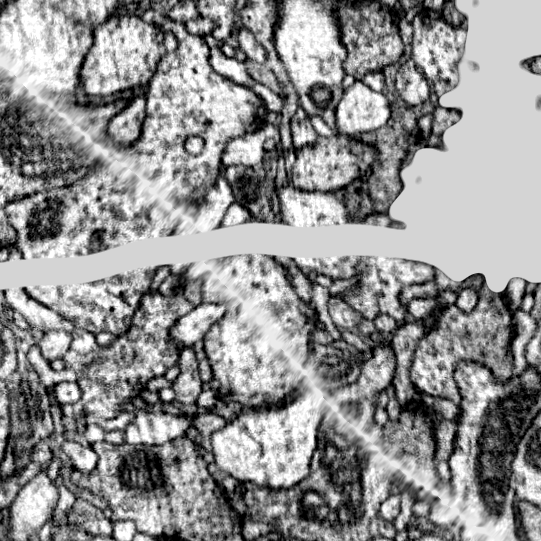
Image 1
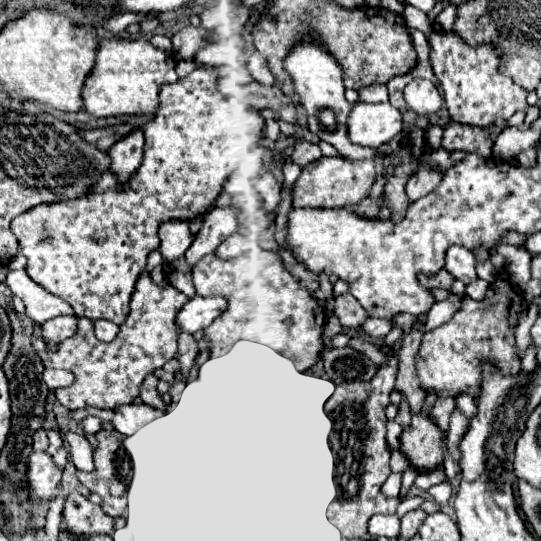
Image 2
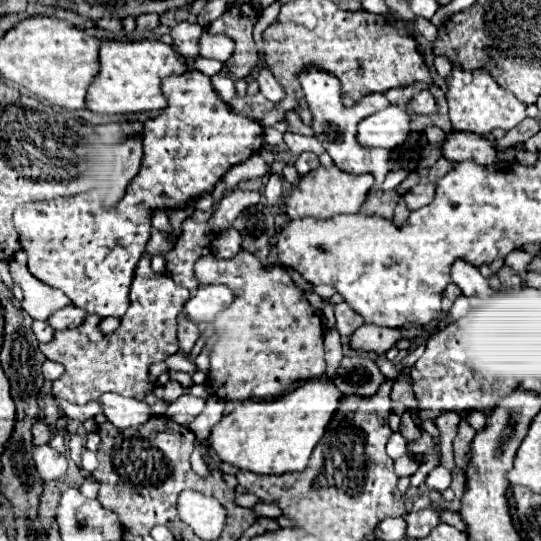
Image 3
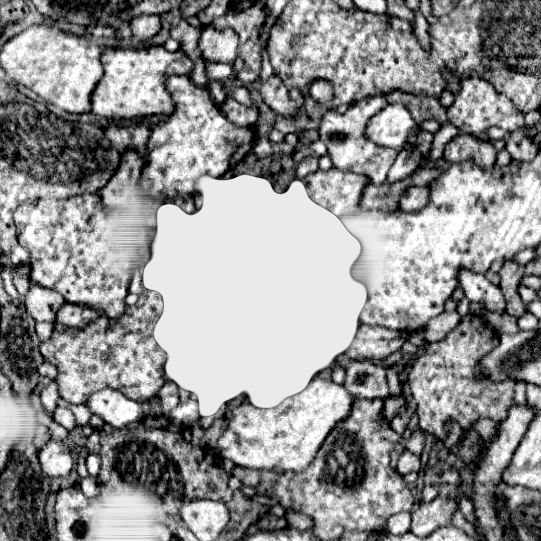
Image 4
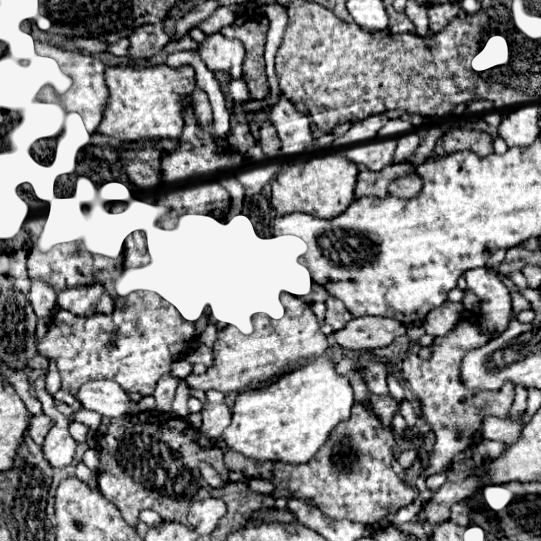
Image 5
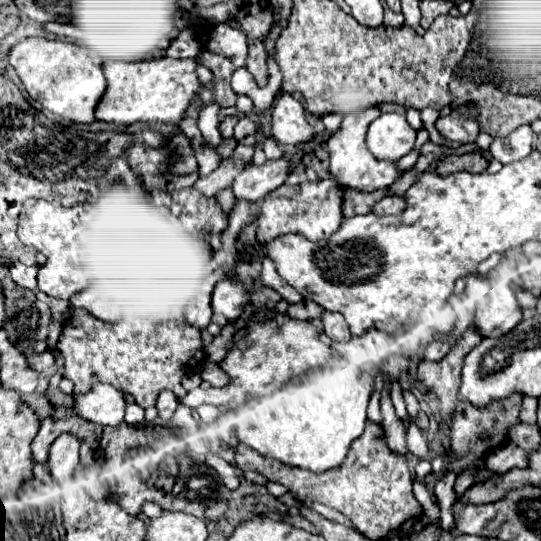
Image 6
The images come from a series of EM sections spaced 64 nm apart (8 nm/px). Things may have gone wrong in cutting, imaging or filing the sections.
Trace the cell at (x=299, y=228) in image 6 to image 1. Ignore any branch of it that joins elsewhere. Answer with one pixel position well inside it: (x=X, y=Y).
(x=332, y=164)

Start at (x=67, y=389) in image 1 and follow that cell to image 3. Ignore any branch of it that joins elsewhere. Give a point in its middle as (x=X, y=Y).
(x=52, y=371)

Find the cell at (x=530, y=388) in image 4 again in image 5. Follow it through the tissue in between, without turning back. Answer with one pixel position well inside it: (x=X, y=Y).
(x=535, y=397)

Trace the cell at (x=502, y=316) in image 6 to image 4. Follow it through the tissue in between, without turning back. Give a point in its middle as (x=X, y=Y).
(x=477, y=289)

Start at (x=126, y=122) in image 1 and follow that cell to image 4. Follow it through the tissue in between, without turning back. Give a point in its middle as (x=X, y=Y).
(x=132, y=357)

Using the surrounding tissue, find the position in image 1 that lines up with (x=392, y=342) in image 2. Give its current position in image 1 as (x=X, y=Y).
(x=380, y=348)

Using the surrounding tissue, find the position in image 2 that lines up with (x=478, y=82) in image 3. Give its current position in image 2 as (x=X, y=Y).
(x=477, y=75)

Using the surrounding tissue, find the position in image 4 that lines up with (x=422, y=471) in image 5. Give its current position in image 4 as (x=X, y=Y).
(x=423, y=477)

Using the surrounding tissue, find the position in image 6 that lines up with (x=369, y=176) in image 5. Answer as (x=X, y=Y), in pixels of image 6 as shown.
(x=358, y=198)

